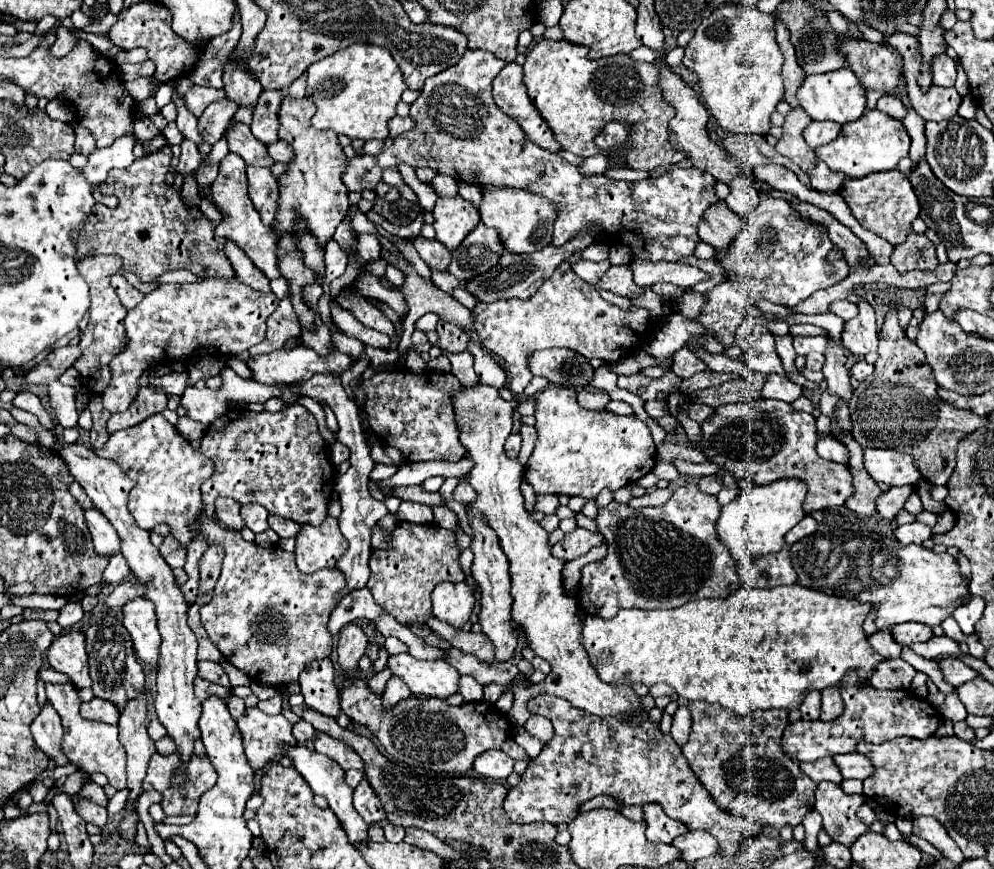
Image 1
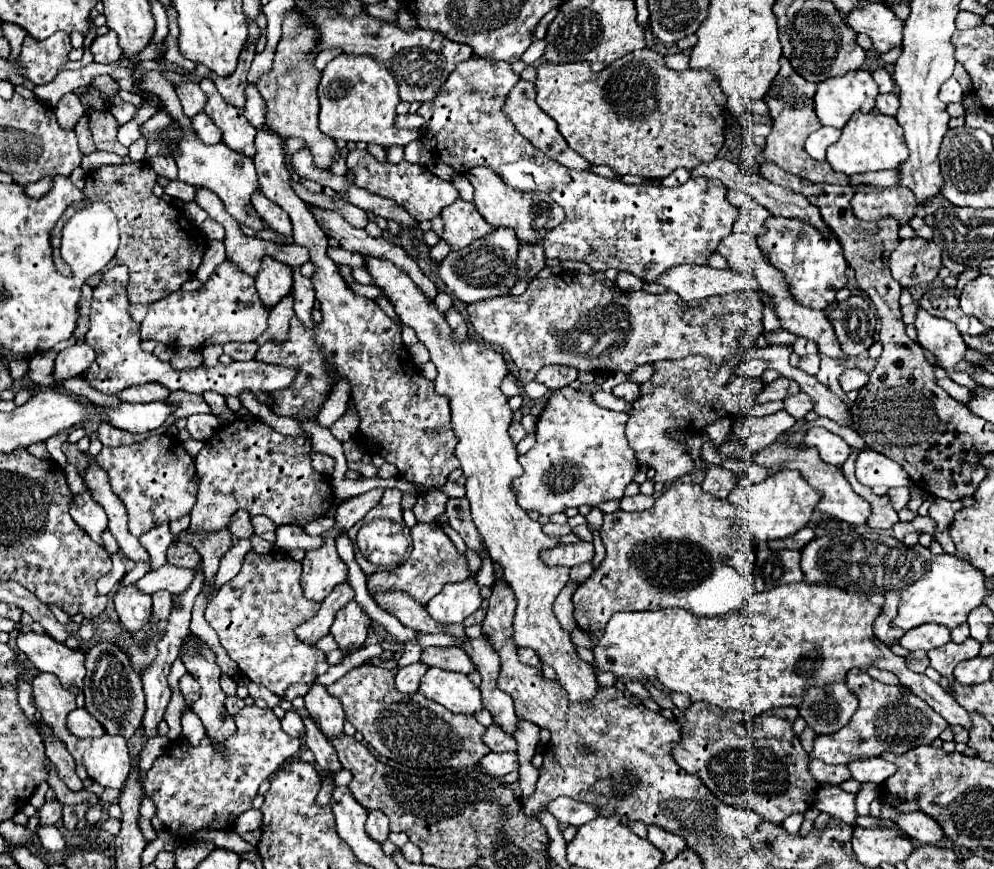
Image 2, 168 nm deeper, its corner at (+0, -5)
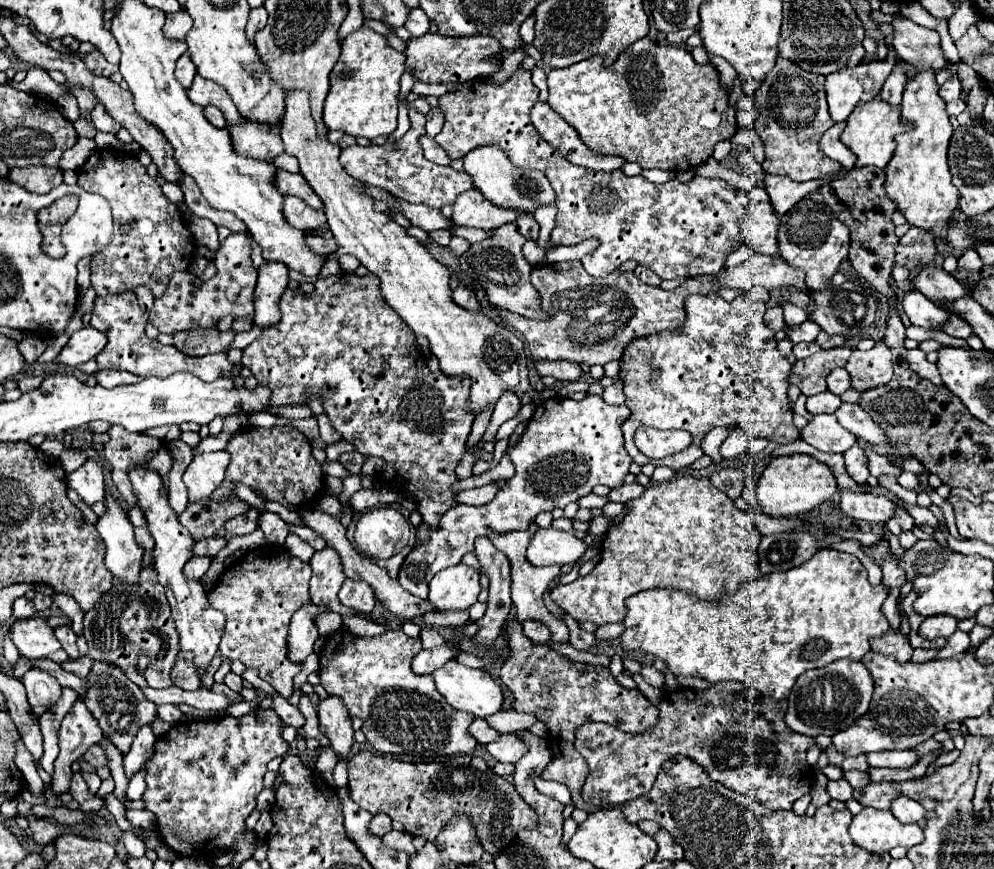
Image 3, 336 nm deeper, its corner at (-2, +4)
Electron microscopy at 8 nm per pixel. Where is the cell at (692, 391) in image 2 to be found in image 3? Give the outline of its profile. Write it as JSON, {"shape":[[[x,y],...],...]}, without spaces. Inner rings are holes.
{"shape":[[[707,293],[707,295],[689,295],[685,299],[685,323],[681,331],[663,331],[659,335],[639,337],[633,339],[619,357],[619,381],[623,383],[625,391],[625,405],[631,409],[631,417],[623,423],[623,439],[625,449],[637,465],[665,465],[675,471],[685,469],[695,459],[703,455],[701,441],[713,427],[729,427],[737,425],[747,431],[751,439],[767,439],[775,441],[777,445],[795,443],[799,439],[799,429],[793,425],[793,411],[787,399],[791,363],[777,351],[775,333],[765,325],[765,303],[761,301],[747,301],[743,295],[735,297],[733,301],[725,301],[721,295]],[[657,345],[669,345],[663,349],[657,361]],[[713,345],[723,345],[723,357]],[[657,403],[665,411],[657,411]],[[723,403],[723,411],[715,411]],[[639,425],[649,425],[655,429],[685,429],[691,433],[691,445],[679,453],[673,453],[665,459],[649,459],[645,457],[633,441],[633,435]]]}

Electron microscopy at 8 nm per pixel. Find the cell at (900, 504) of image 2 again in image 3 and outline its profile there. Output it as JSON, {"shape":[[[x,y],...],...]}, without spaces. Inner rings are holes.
{"shape":[[[867,445],[867,447],[863,447],[863,451],[865,451],[865,457],[867,457],[867,467],[869,467],[869,473],[871,473],[873,477],[879,477],[879,475],[883,475],[883,473],[897,477],[897,475],[901,473],[901,469],[891,467],[891,465],[889,465],[889,461],[887,461],[887,457],[883,457],[883,455],[875,453],[869,445]]]}

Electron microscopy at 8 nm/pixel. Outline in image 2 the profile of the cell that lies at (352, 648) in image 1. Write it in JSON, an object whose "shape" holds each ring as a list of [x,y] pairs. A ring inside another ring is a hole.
{"shape":[[[353,600],[345,608],[341,608],[341,612],[337,612],[335,622],[331,626],[331,634],[337,640],[339,648],[345,654],[351,654],[365,644],[369,624],[371,620],[361,610],[361,606]]]}

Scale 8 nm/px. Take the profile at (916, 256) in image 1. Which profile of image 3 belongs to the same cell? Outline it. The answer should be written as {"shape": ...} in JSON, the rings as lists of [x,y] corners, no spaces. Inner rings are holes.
{"shape":[[[911,227],[897,243],[895,247],[895,263],[907,267],[907,269],[915,269],[915,267],[923,267],[927,263],[933,261],[933,255],[937,253],[935,241],[931,239],[931,235],[927,235],[927,231]]]}

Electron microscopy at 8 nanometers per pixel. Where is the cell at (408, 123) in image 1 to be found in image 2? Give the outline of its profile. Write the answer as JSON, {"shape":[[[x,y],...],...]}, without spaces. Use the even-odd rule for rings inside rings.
{"shape":[[[405,114],[405,116],[397,116],[395,120],[397,128],[421,128],[423,126],[423,118],[419,114]]]}

